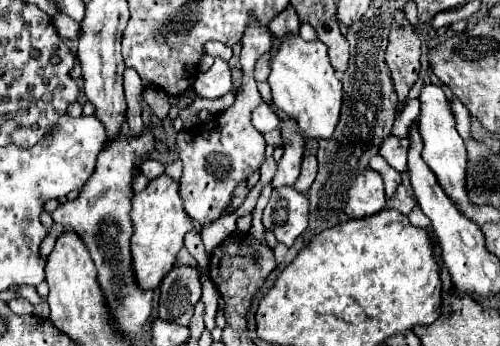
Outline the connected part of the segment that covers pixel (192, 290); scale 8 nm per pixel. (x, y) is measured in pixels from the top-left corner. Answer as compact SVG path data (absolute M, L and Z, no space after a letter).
M174 267L160 285L158 317L170 323L188 325L194 305L202 295L202 285L196 267Z

